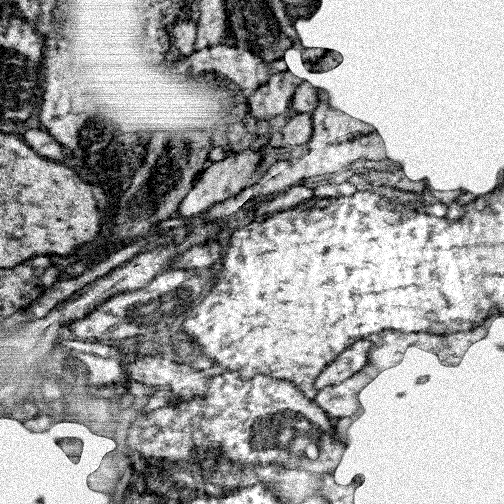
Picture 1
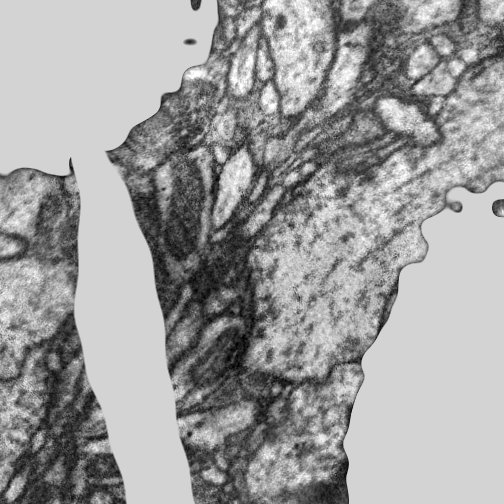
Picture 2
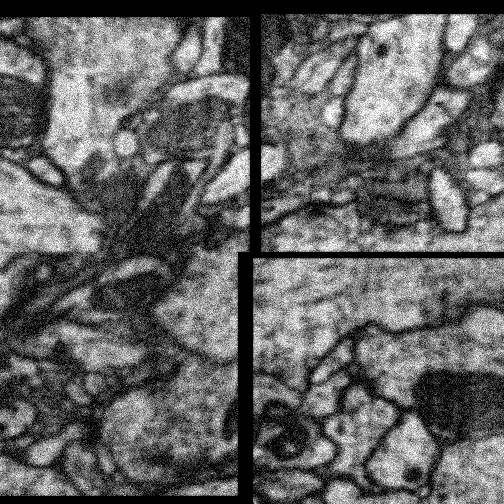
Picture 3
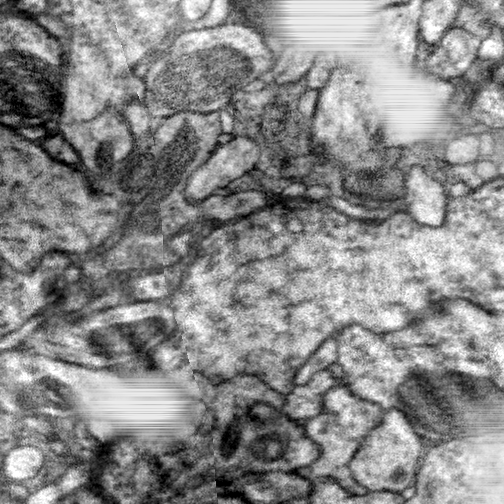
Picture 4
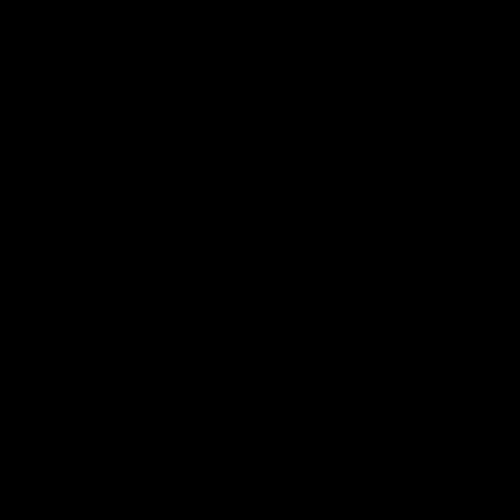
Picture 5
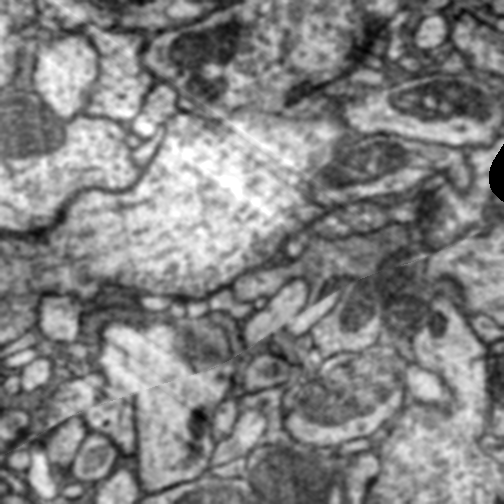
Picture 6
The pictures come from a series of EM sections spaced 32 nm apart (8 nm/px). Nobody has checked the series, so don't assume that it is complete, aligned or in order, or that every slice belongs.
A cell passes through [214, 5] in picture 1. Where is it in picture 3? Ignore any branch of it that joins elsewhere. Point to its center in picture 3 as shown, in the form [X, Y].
[214, 26]

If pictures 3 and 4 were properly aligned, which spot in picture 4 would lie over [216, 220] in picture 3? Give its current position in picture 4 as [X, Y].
[204, 210]

